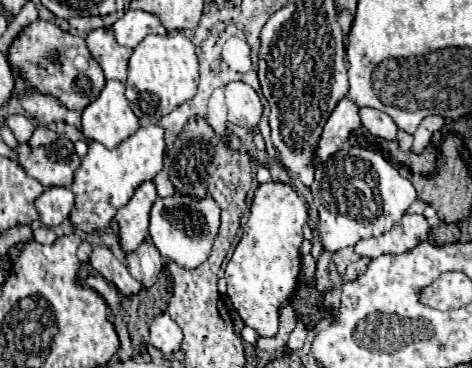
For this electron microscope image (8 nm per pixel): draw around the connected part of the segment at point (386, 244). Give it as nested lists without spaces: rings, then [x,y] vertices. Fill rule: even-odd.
[[[404,214],[402,222],[394,224],[390,232],[384,232],[378,238],[360,240],[360,244],[354,246],[354,252],[358,256],[366,254],[366,258],[378,258],[380,254],[402,254],[424,242],[428,238],[428,232],[430,226],[424,216]]]

